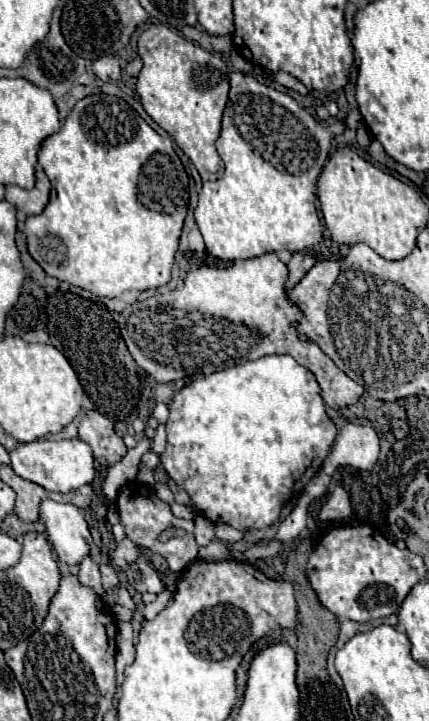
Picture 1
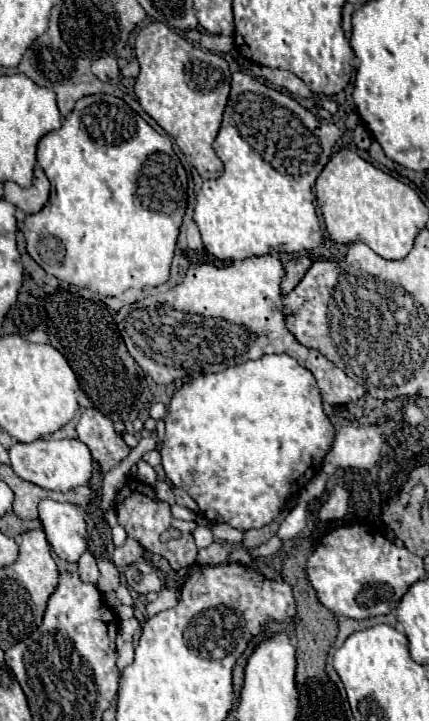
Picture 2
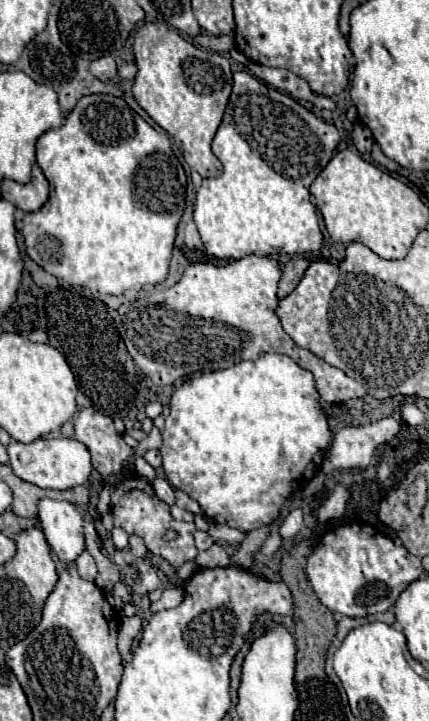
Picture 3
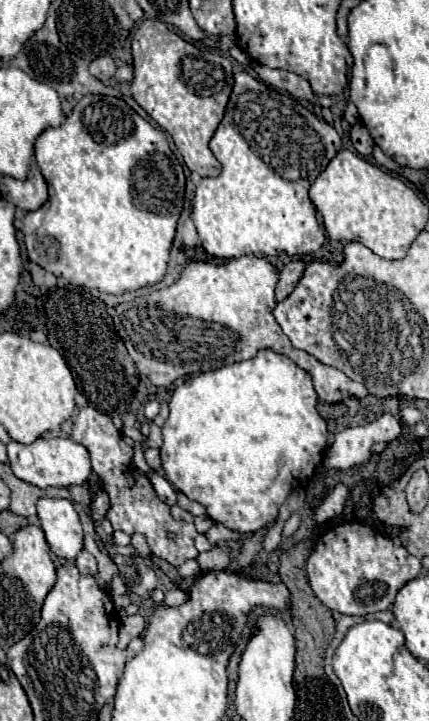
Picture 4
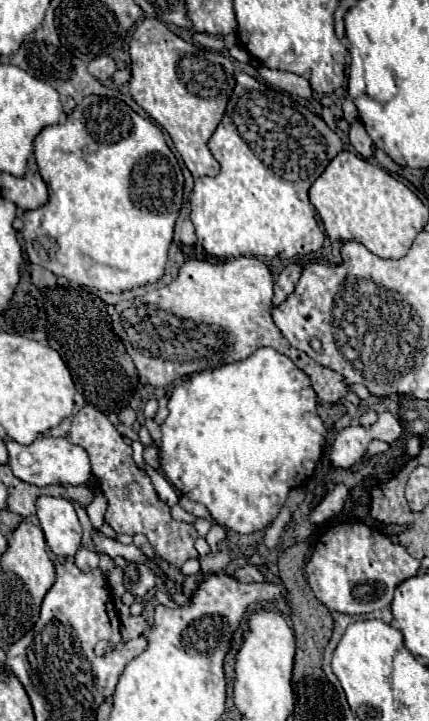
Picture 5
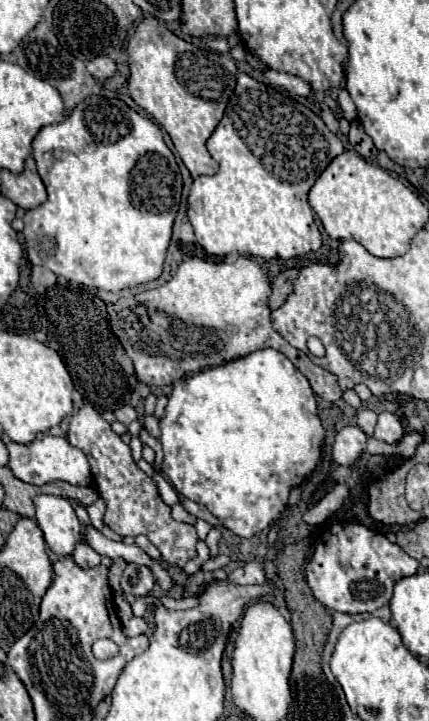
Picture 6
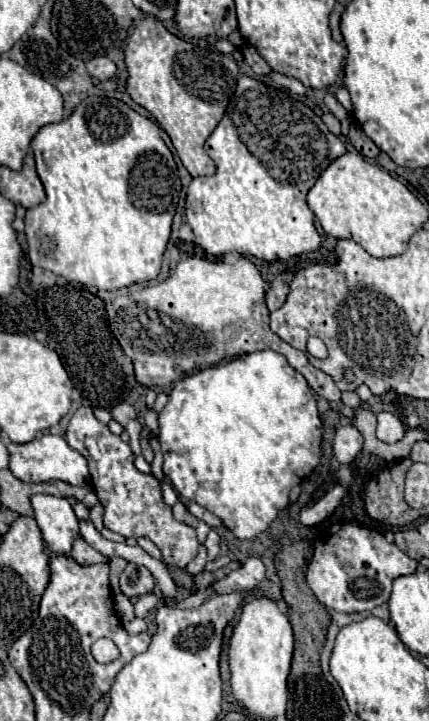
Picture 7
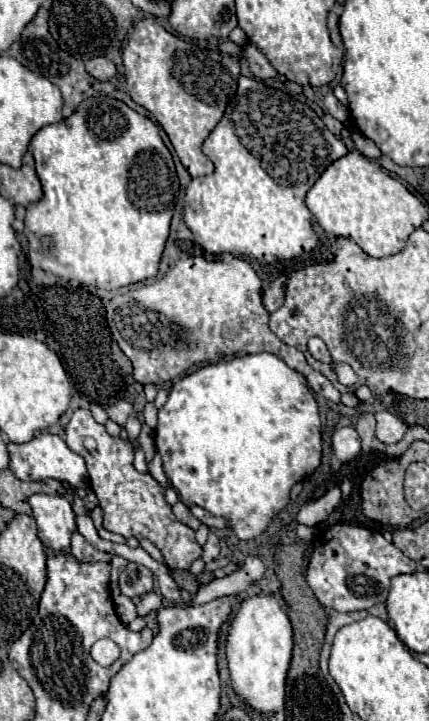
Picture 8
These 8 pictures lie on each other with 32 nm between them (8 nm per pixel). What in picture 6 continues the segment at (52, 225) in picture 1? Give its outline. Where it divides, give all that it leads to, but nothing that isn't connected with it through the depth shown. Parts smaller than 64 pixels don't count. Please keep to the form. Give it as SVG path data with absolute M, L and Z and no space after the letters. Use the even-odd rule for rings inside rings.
M88 96L72 110L72 114L64 122L44 126L36 134L36 138L32 142L32 150L34 150L38 174L46 186L46 192L48 192L48 200L44 204L28 210L24 216L24 224L26 224L24 238L26 238L26 248L28 248L28 260L34 266L44 266L44 268L52 270L56 276L64 276L68 282L94 286L98 290L108 290L108 292L120 292L122 288L132 288L132 286L156 280L162 274L166 248L168 248L168 242L172 236L172 222L174 222L174 216L176 216L176 210L180 204L180 194L182 194L182 176L180 176L178 164L174 160L174 154L170 152L170 148L166 146L166 142L162 138L162 130L152 120L140 116L136 110L132 110L128 104L124 104L118 98Z

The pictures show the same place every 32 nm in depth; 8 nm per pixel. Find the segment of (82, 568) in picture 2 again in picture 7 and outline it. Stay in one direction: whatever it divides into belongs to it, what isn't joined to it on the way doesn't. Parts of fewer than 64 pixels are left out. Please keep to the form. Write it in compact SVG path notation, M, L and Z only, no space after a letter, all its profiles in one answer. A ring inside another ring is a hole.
M76 536L74 538L74 544L72 544L72 558L78 562L78 564L98 564L98 562L106 562L106 556L100 554L98 550L94 550L82 536Z

